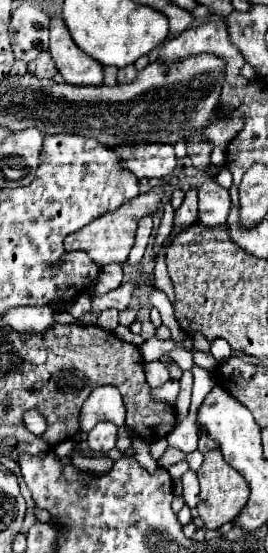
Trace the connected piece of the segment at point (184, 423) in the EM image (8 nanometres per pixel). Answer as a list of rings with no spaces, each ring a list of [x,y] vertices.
[[[189,413],[187,417],[179,419],[179,423],[175,425],[175,429],[167,435],[169,447],[181,449],[183,453],[191,453],[191,451],[197,449],[199,435],[197,435],[197,427],[195,427],[195,417],[197,415]]]

